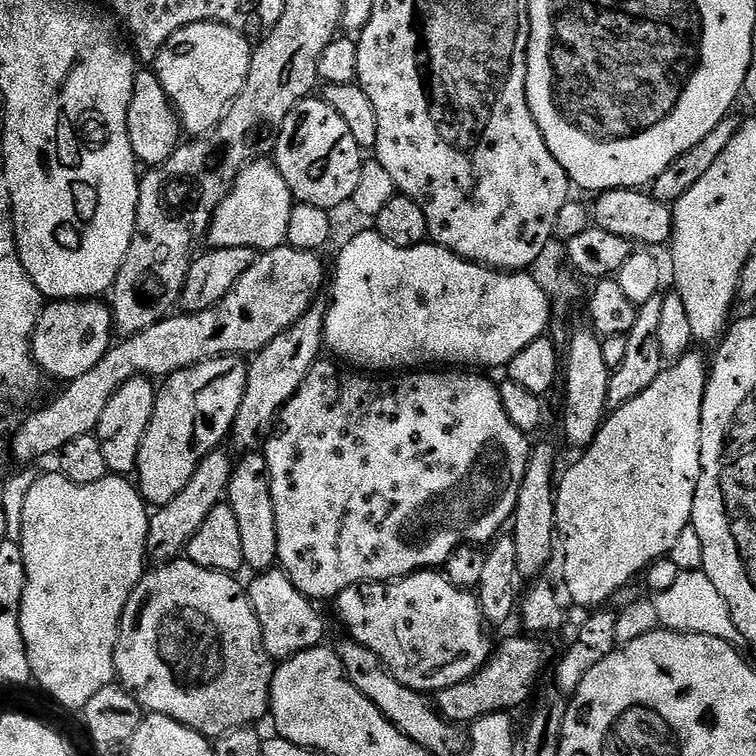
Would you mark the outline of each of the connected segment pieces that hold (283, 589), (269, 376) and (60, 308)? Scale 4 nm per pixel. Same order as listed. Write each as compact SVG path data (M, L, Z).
M273 566L266 572L251 577L252 585L246 591L254 606L254 614L258 618L258 626L262 626L262 642L266 646L266 654L274 662L288 660L294 654L317 647L324 636L324 620L315 603L303 596L290 582L290 578L279 567Z
M313 302L306 314L302 314L302 318L294 322L294 326L278 334L274 342L270 342L261 352L251 357L242 406L238 406L238 414L234 418L230 433L230 444L233 444L231 447L237 453L260 452L263 449L274 431L284 403L296 393L298 386L302 386L306 374L321 355L325 347L324 317L328 314L328 304L320 303Z
M99 299L54 300L45 303L32 331L32 359L45 377L67 382L82 378L102 362L114 343L112 309Z

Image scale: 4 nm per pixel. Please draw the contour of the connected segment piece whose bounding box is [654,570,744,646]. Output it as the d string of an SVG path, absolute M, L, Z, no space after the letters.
M702 570L681 571L680 577L675 580L674 586L670 586L670 590L655 593L654 603L658 610L661 629L718 638L733 646L744 644L742 634L738 630L738 626L734 626L732 615L726 606L726 598L722 598L722 594L718 594L714 582L710 582L710 578Z

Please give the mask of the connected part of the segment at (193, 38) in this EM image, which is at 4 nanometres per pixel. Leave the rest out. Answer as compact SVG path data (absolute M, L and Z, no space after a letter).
M212 20L186 26L164 43L155 58L154 71L176 109L181 129L189 137L203 138L220 125L233 98L246 82L252 49L249 37Z

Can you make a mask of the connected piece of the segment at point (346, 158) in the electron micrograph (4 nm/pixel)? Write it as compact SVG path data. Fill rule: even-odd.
M309 98L298 101L280 127L274 163L299 203L335 210L339 204L347 205L358 187L362 149L334 106L322 98Z

